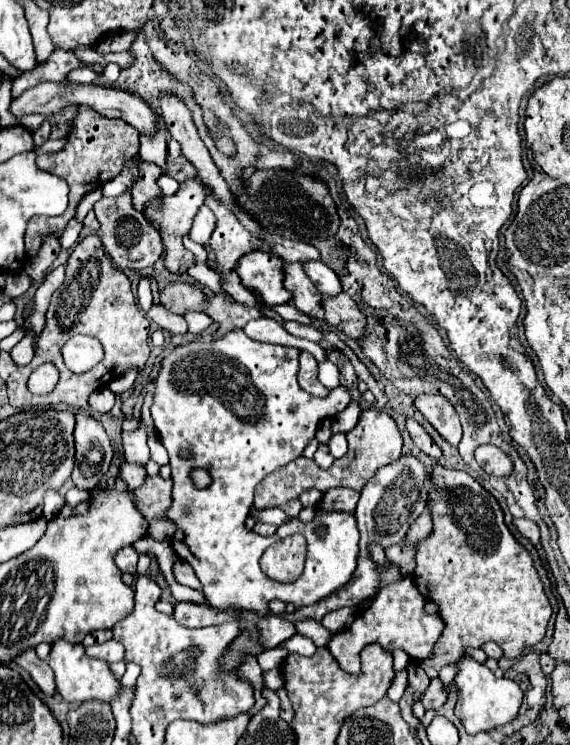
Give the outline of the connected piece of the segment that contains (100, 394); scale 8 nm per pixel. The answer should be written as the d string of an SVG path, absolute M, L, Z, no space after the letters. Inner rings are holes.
M98 389L90 395L90 409L98 413L108 413L114 407L114 393L110 389Z

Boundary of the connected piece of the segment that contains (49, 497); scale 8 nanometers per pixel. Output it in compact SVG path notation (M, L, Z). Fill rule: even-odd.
M46 491L46 499L44 499L44 517L50 521L58 515L58 511L64 507L64 497L56 491Z

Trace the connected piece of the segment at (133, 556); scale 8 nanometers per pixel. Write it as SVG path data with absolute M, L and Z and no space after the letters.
M122 547L122 551L118 551L118 555L114 557L118 569L122 573L136 573L136 563L138 563L138 551L134 547Z

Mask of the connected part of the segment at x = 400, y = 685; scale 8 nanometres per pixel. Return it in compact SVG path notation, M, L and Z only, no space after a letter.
M407 669L402 670L400 672L396 672L392 685L390 686L386 694L391 701L399 702L406 689L407 681Z

